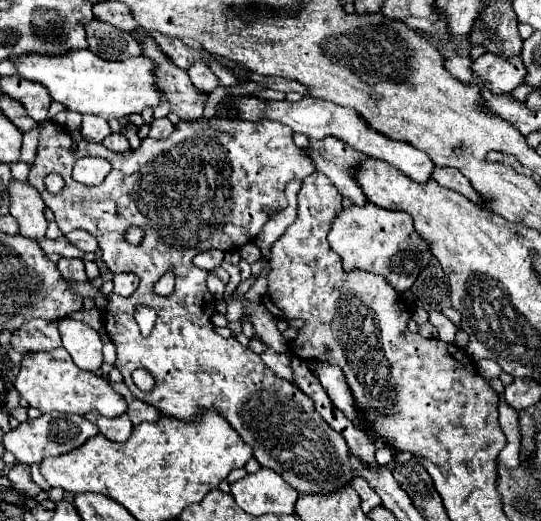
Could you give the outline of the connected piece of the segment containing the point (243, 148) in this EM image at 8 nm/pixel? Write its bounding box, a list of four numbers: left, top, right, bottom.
[28,117,354,493]

